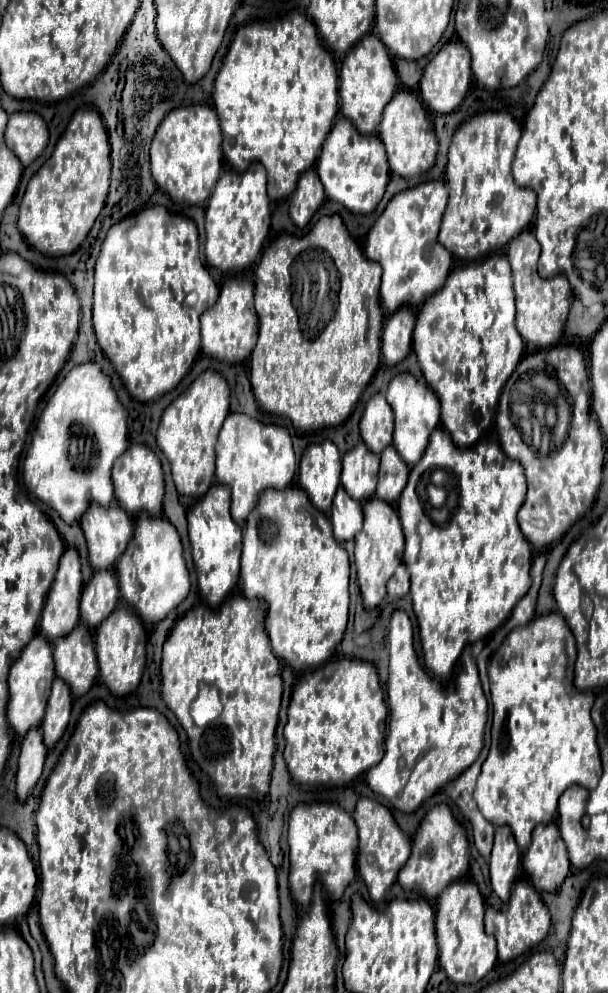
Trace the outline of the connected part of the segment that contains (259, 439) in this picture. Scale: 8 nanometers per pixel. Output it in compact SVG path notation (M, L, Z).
M232 412L224 420L216 442L216 480L232 488L232 518L240 526L246 522L252 504L256 504L256 496L268 486L286 488L292 482L294 470L294 448L284 426L262 424L242 412Z

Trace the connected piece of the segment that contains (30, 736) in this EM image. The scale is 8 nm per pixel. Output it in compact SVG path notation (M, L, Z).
M40 728L28 730L28 734L22 740L22 752L18 760L18 798L20 800L24 800L32 792L34 784L38 782L44 768L46 752L48 748L44 746L44 736Z

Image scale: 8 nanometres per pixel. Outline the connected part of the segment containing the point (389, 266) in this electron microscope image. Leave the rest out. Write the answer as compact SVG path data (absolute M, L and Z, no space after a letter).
M442 180L422 182L414 188L394 194L380 218L370 228L364 254L380 262L384 270L380 284L380 300L390 314L404 304L418 308L428 296L432 296L432 292L440 288L440 284L444 284L452 268L452 254L438 242L440 220L444 216L446 204L448 190Z

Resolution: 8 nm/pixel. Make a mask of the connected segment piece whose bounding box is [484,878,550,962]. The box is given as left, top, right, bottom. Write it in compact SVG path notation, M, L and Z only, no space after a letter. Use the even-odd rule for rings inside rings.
M520 878L510 894L508 906L504 910L494 910L492 906L486 908L486 932L492 934L498 942L498 958L502 962L508 962L516 956L520 956L522 952L526 952L528 948L532 948L534 944L538 944L540 940L544 940L544 936L548 934L550 928L550 912L544 904L544 900L540 898L538 890L530 884L528 878Z

